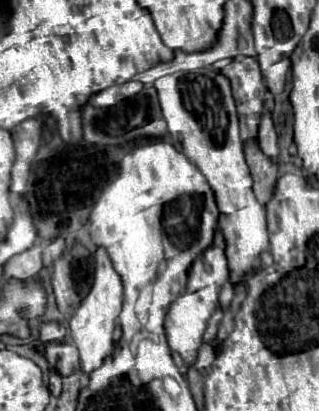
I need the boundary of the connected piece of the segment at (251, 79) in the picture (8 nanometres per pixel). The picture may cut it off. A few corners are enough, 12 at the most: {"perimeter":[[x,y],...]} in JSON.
{"perimeter":[[235,57],[221,73],[231,81],[241,137],[257,129],[265,85],[255,57]]}

